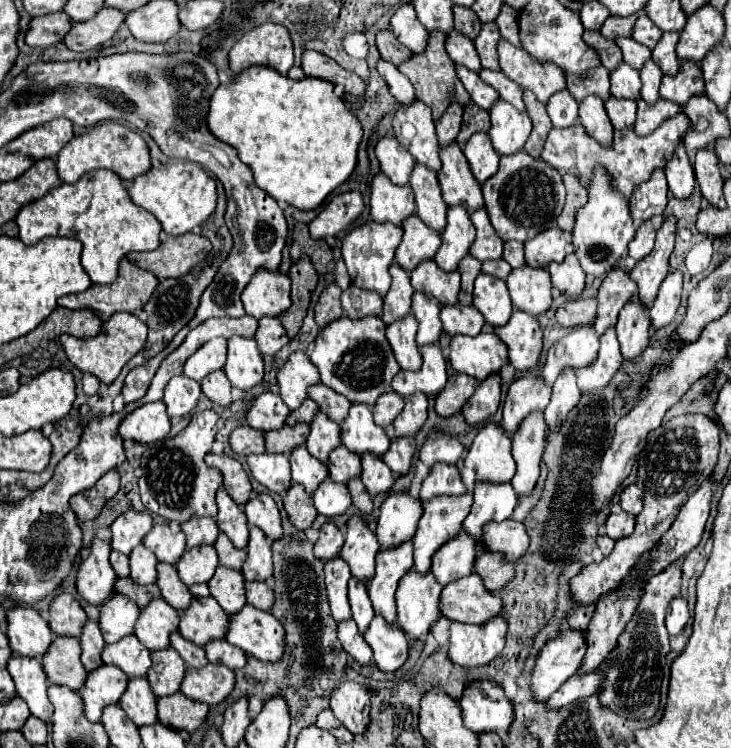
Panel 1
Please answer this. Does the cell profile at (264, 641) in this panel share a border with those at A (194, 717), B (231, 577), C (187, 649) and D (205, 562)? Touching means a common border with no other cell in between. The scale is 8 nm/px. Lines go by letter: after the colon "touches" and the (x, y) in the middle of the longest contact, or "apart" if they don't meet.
A: apart
B: touches (238, 611)
C: apart
D: apart

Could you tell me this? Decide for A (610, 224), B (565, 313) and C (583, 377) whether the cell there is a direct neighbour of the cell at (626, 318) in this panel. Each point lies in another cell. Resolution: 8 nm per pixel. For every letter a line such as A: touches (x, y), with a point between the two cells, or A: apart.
A: apart
B: apart
C: touches (618, 343)

